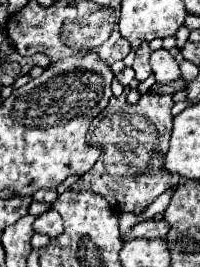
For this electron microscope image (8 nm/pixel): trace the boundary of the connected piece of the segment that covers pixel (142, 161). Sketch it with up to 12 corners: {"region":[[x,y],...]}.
{"region":[[172,94],[112,96],[92,120],[102,154],[70,190],[142,214],[164,170]]}

